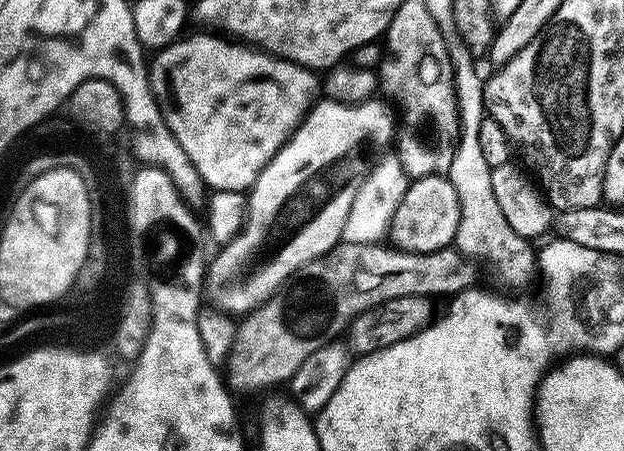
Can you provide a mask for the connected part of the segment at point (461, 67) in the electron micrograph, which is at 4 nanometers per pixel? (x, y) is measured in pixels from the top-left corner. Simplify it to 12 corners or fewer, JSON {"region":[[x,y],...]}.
{"region":[[448,50],[462,130],[448,172],[454,243],[504,286],[536,277],[531,240],[492,193],[481,139],[486,95],[475,56]]}

